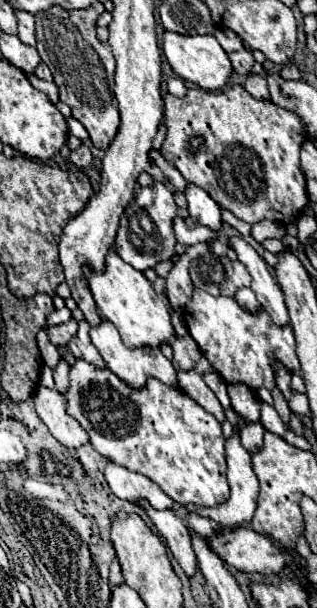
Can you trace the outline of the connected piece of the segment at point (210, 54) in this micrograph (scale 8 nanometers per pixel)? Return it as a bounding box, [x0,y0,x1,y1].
[164,33,232,91]

